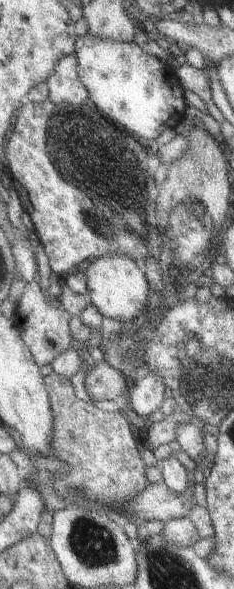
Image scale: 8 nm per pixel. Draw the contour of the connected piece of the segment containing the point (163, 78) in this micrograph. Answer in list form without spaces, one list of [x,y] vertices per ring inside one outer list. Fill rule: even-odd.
[[[90,33],[77,38],[75,55],[79,59],[79,77],[89,89],[91,103],[96,104],[111,121],[127,127],[141,139],[157,139],[186,119],[186,89],[177,68],[147,53],[135,42],[115,42],[93,38]]]

